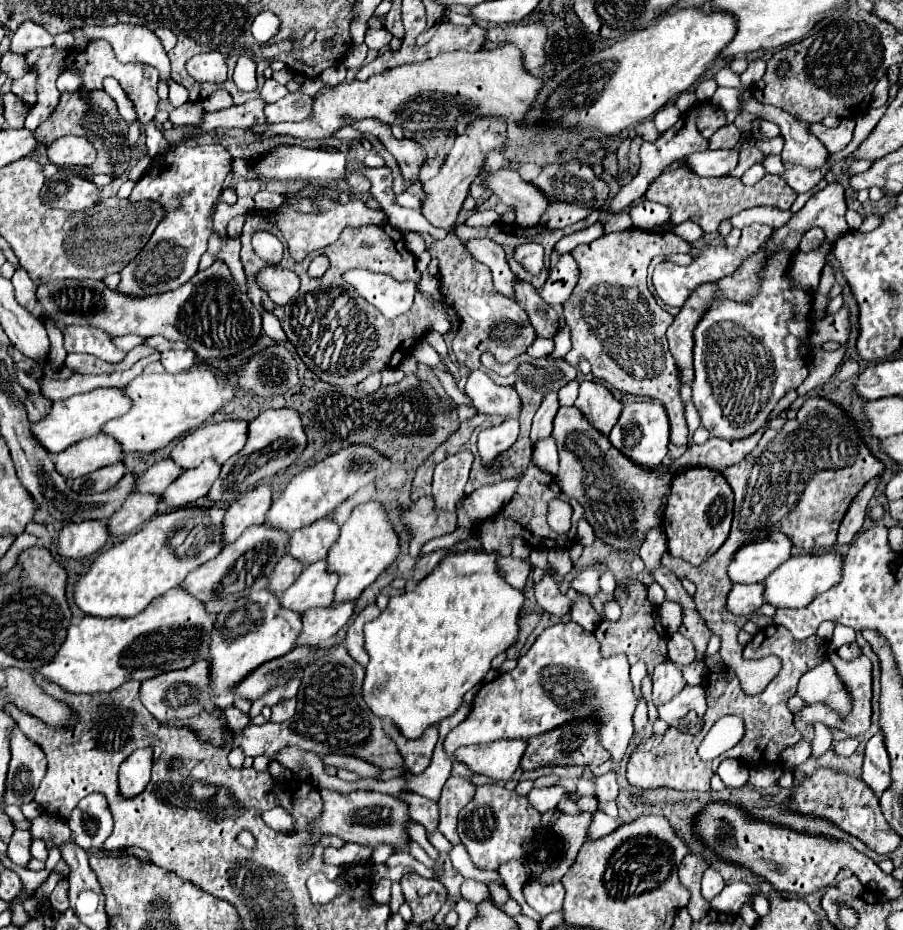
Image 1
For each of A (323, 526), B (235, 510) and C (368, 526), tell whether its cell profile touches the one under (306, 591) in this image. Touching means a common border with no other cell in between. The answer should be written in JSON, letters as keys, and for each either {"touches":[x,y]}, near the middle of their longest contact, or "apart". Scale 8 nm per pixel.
{"A":{"touches":[315,561]},"B":"apart","C":{"touches":[337,580]}}

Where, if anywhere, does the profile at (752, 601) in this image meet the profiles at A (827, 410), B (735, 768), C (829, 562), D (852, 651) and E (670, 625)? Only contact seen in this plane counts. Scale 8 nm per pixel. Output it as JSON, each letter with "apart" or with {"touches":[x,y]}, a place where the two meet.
{"A":{"touches":[730,611]},"B":"apart","C":{"touches":[763,593]},"D":"apart","E":"apart"}

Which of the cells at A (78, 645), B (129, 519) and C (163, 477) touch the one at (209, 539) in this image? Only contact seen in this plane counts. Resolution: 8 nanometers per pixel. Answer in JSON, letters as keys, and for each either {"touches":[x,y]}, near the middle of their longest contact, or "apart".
{"A":{"touches":[136,613]},"B":{"touches":[142,525]},"C":"apart"}

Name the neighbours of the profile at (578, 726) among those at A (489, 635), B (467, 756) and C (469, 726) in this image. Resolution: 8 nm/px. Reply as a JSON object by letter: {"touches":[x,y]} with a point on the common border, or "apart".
{"A":"apart","B":{"touches":[523,754]},"C":{"touches":[582,720]}}

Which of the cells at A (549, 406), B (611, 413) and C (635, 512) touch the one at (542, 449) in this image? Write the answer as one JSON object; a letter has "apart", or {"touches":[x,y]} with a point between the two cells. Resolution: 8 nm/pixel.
{"A":{"touches":[542,439]},"B":"apart","C":{"touches":[558,454]}}

